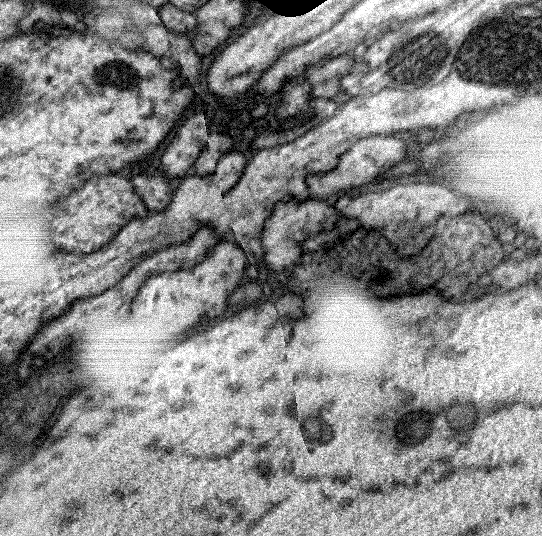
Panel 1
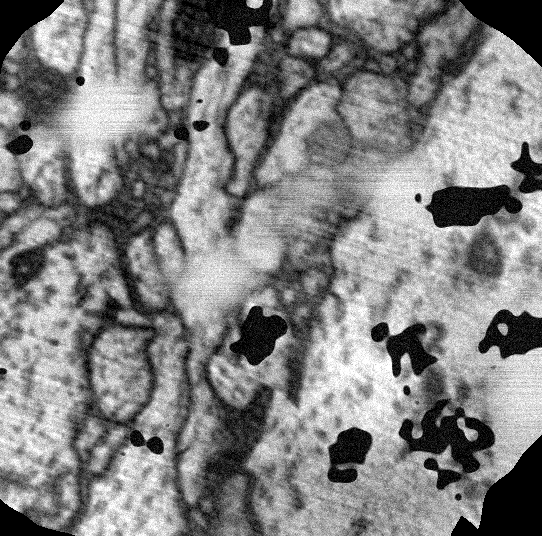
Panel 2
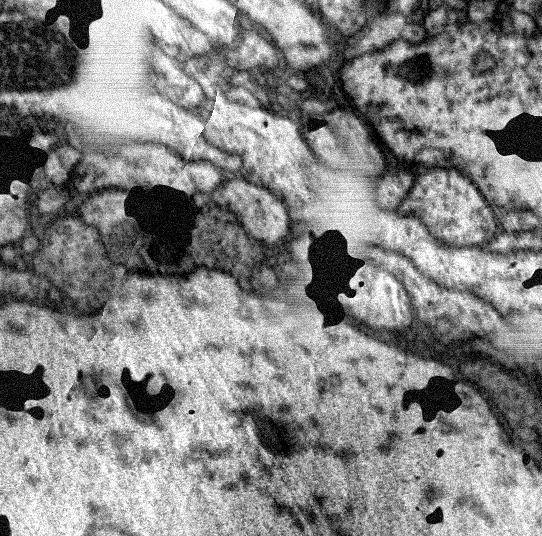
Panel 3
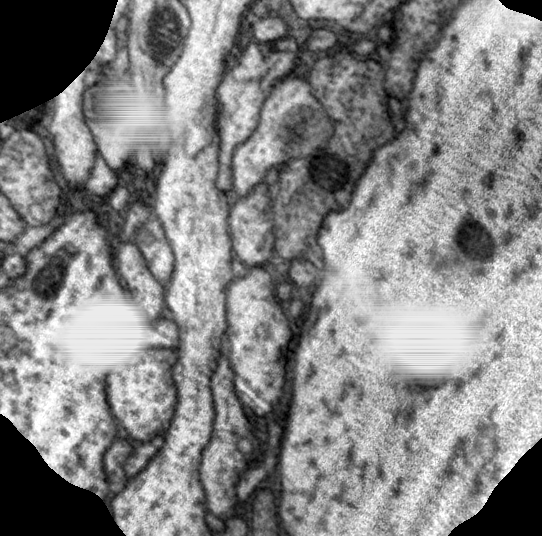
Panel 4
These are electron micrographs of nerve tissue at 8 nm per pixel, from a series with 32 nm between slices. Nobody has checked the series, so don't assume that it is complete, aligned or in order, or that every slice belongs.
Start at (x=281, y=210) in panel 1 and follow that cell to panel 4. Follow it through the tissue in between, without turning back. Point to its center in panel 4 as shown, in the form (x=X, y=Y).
(x=250, y=227)

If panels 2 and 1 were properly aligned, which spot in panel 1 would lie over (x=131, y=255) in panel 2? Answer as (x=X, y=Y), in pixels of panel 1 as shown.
(x=192, y=123)

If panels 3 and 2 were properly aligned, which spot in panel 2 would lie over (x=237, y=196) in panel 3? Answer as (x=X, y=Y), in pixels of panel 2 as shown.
(x=263, y=211)

